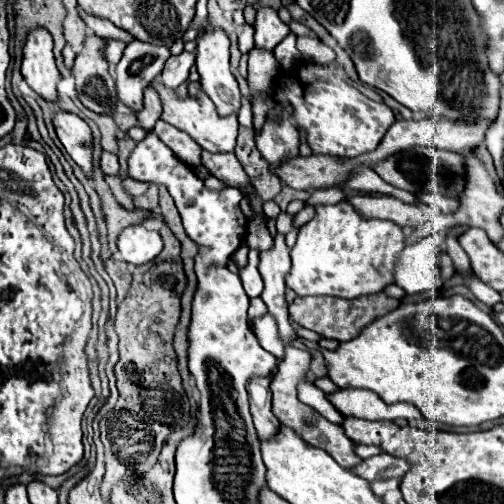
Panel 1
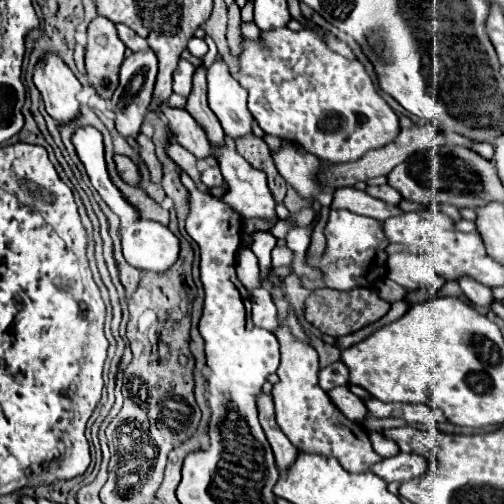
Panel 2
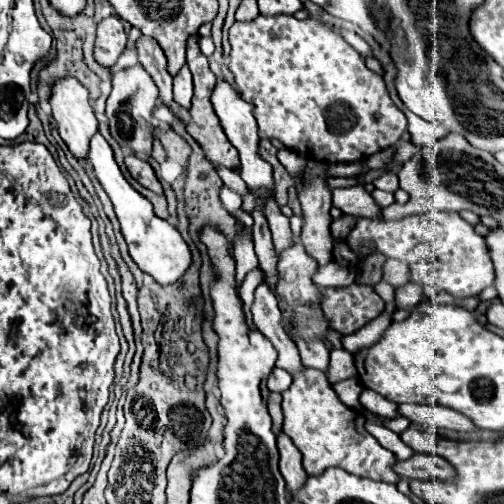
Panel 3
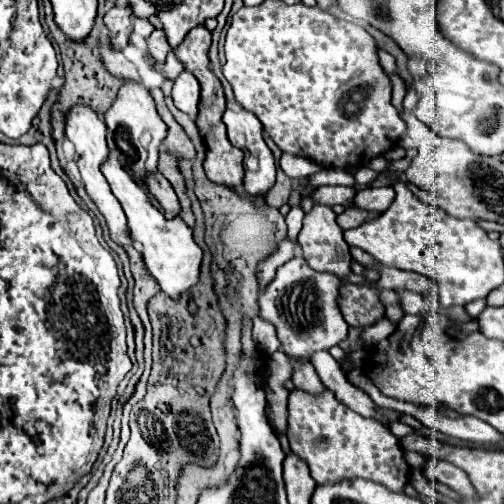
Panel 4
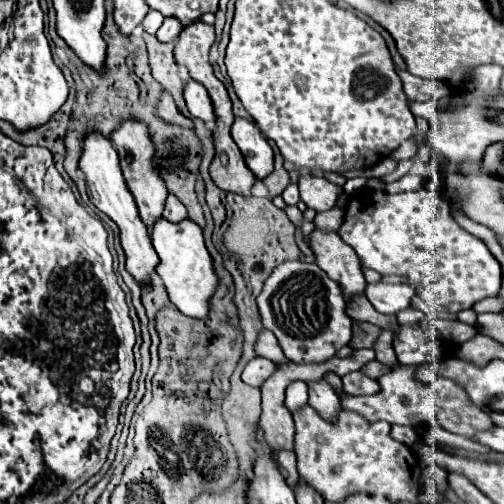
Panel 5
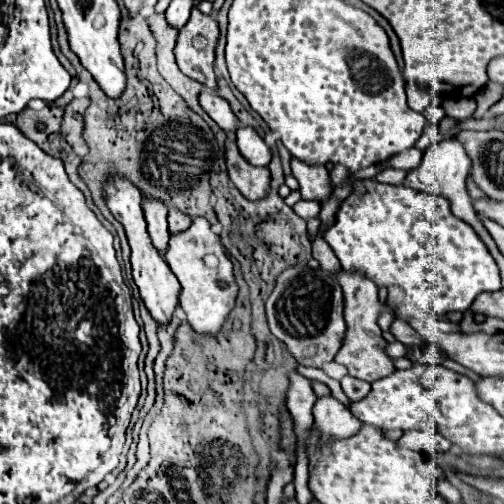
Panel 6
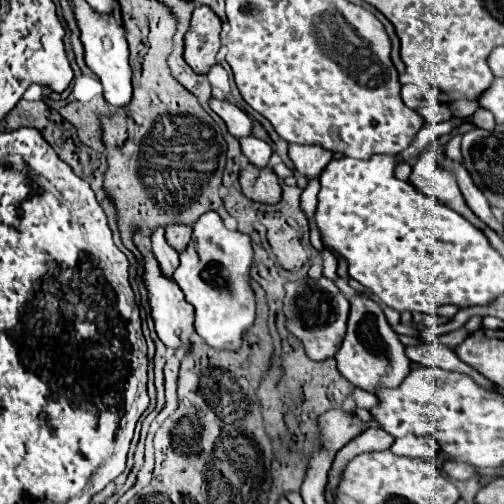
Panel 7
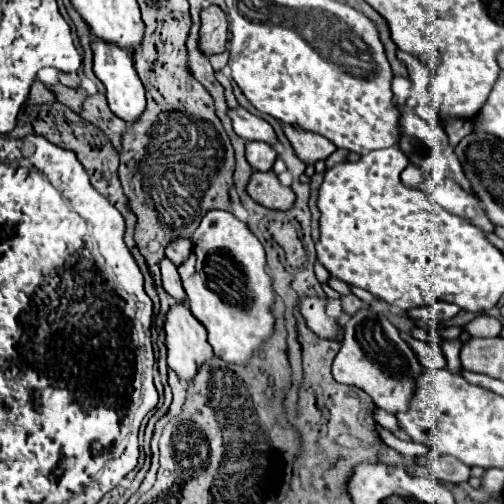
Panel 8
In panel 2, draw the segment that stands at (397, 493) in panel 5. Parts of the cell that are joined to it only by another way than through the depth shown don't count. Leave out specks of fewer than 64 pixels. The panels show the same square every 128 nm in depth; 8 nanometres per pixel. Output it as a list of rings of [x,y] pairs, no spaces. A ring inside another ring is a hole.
[[[280,266],[274,268],[274,272],[276,272],[276,284],[272,286],[270,296],[278,310],[278,328],[274,334],[278,338],[280,354],[282,354],[280,368],[276,370],[280,380],[272,388],[272,396],[276,404],[276,420],[282,432],[286,432],[286,436],[298,450],[306,450],[322,456],[334,456],[348,472],[368,472],[370,466],[380,462],[382,458],[376,456],[376,452],[372,452],[366,430],[360,424],[352,424],[350,420],[344,420],[344,414],[340,414],[340,410],[332,404],[328,394],[320,388],[318,384],[320,368],[318,368],[316,350],[296,340],[296,336],[292,336],[292,332],[286,326],[290,306],[282,286],[284,286],[284,278],[292,272],[292,266]]]

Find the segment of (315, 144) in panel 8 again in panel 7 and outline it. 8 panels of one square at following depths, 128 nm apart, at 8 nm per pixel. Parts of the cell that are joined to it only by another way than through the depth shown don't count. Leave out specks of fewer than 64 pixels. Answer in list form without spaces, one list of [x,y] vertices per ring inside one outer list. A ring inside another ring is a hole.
[[[292,144],[288,150],[290,160],[294,162],[294,168],[300,176],[306,176],[308,180],[318,178],[324,166],[332,160],[332,152],[324,152],[324,148],[316,146],[298,146]]]

